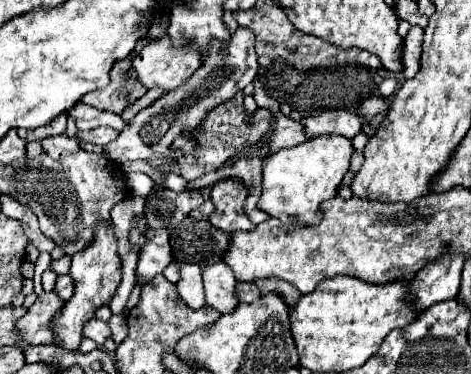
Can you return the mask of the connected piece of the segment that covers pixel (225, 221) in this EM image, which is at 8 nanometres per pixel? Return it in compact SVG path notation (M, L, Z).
M225 179L211 187L211 201L215 211L209 221L227 233L253 231L255 223L243 213L243 203L247 199L247 187L237 179Z

